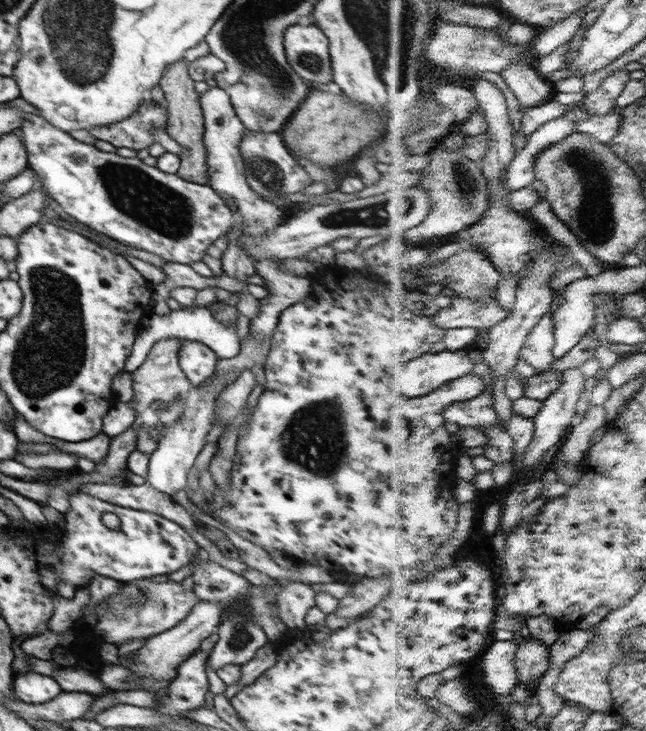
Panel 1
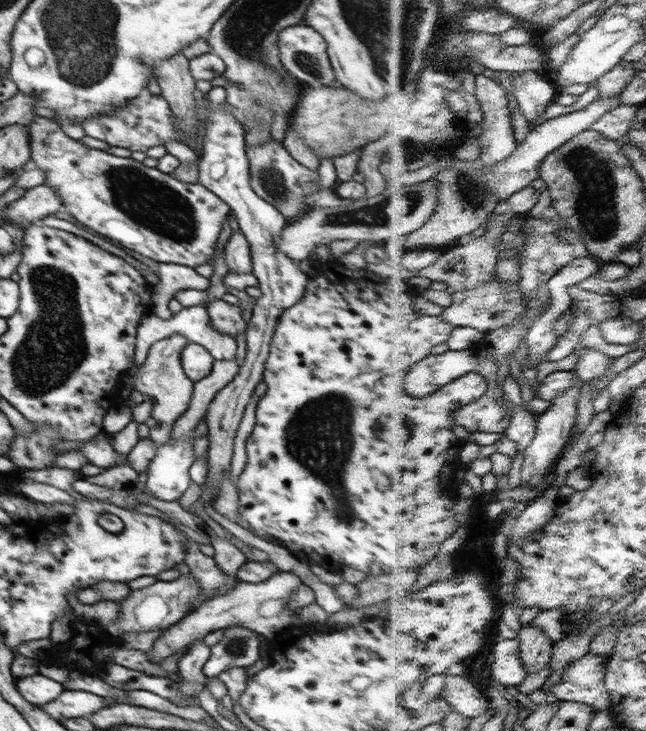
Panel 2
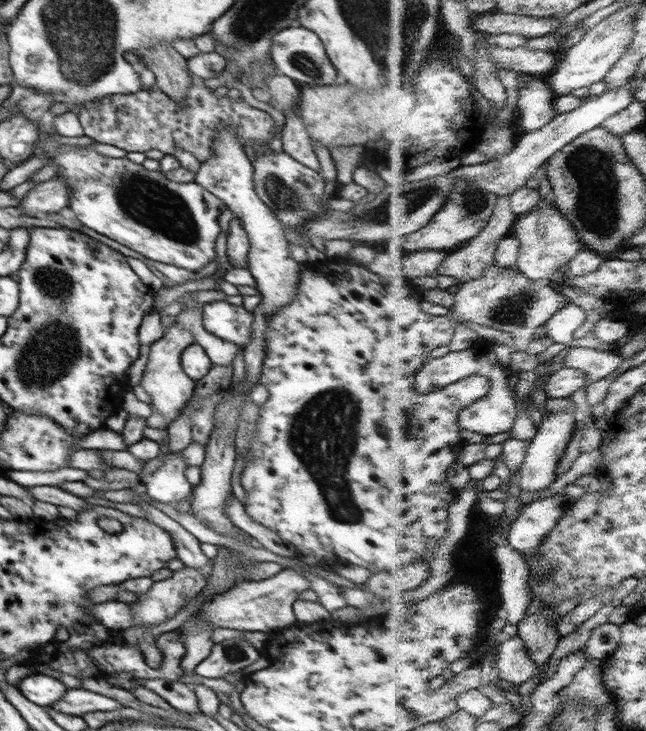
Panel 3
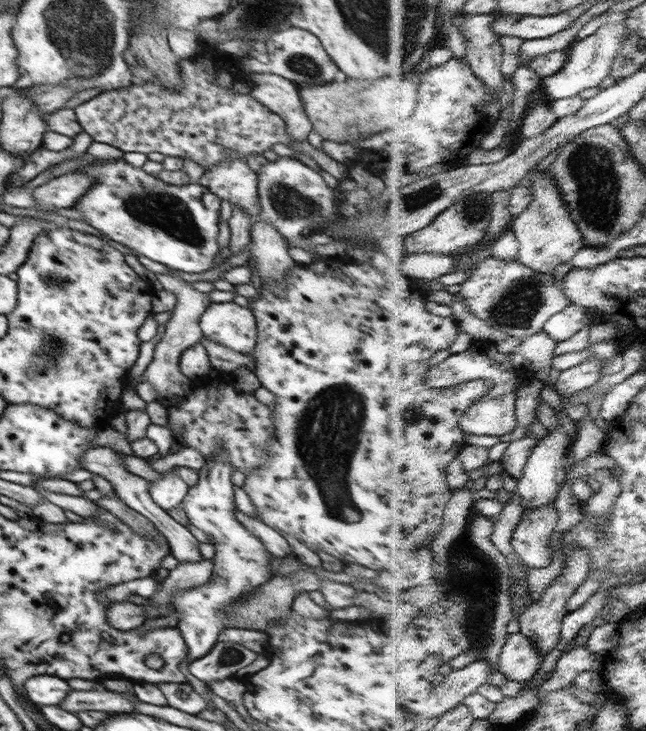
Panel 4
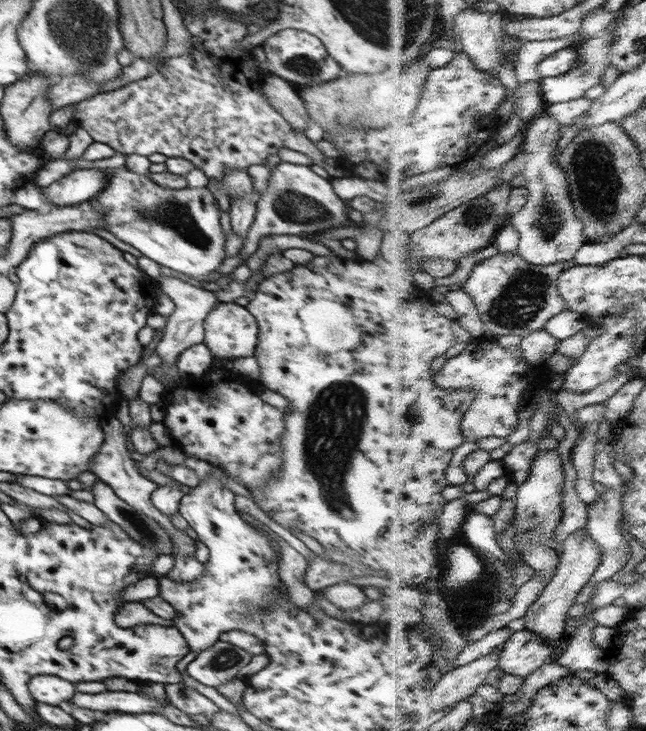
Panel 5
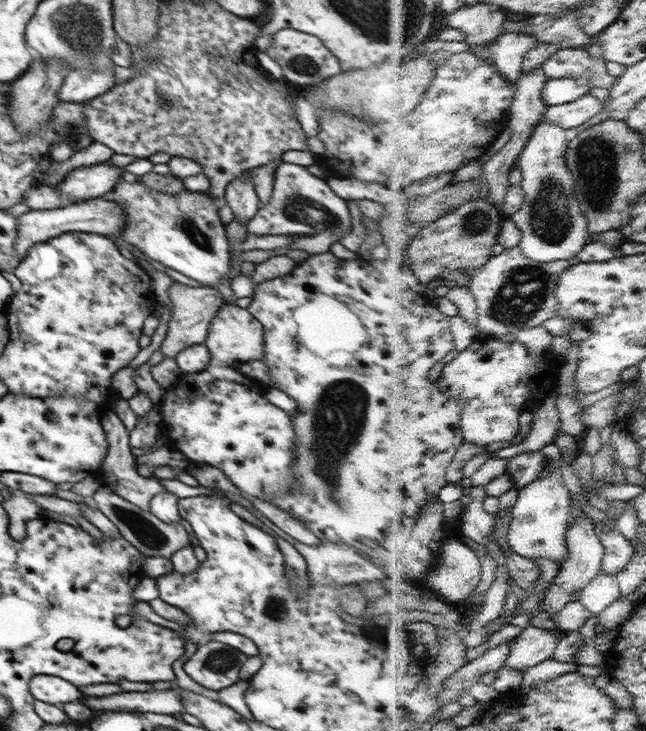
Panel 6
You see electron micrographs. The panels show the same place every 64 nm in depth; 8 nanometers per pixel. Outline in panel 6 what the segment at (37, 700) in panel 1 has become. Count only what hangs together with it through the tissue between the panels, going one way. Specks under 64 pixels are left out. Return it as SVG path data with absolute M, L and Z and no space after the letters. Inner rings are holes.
M50 675L32 677L29 690L34 699L56 706L77 703L84 696L74 684Z

